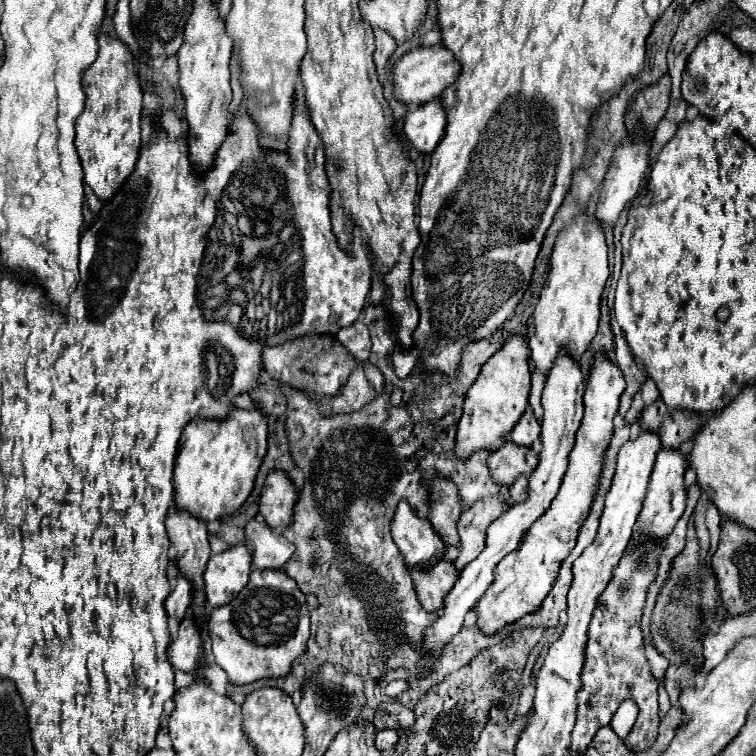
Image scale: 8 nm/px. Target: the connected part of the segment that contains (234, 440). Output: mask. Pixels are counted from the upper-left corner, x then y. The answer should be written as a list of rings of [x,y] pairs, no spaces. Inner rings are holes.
[[[234,410],[224,422],[212,422],[212,420],[192,420],[186,424],[182,438],[180,438],[180,450],[174,464],[174,504],[188,512],[190,516],[210,522],[218,520],[226,514],[234,514],[250,496],[254,478],[258,474],[258,468],[262,464],[262,458],[266,454],[266,420],[260,414],[260,410]]]

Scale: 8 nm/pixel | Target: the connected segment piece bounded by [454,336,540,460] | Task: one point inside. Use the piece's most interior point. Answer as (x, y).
(495, 402)

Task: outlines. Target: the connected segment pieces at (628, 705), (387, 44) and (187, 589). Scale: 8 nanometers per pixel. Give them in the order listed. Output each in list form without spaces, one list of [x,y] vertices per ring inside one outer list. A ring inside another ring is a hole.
[[[624,700],[620,704],[620,708],[616,710],[610,726],[612,730],[620,736],[620,738],[626,738],[630,734],[630,730],[634,728],[636,724],[636,718],[638,718],[638,704],[634,700]]]
[[[374,28],[374,36],[376,36],[374,62],[382,70],[386,66],[386,62],[388,62],[388,58],[392,56],[392,52],[396,50],[396,40],[388,32],[384,32],[382,28]]]
[[[178,576],[178,584],[166,600],[166,614],[170,620],[180,622],[186,616],[186,610],[190,606],[190,596],[192,596],[192,586],[182,576]]]

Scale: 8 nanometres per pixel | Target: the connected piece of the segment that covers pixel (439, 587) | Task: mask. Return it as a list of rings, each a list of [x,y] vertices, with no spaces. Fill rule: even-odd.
[[[440,560],[440,564],[430,568],[428,572],[418,572],[414,568],[410,570],[410,574],[416,586],[420,604],[430,612],[438,612],[444,608],[446,594],[454,588],[454,582],[460,576],[460,572],[448,560]]]

